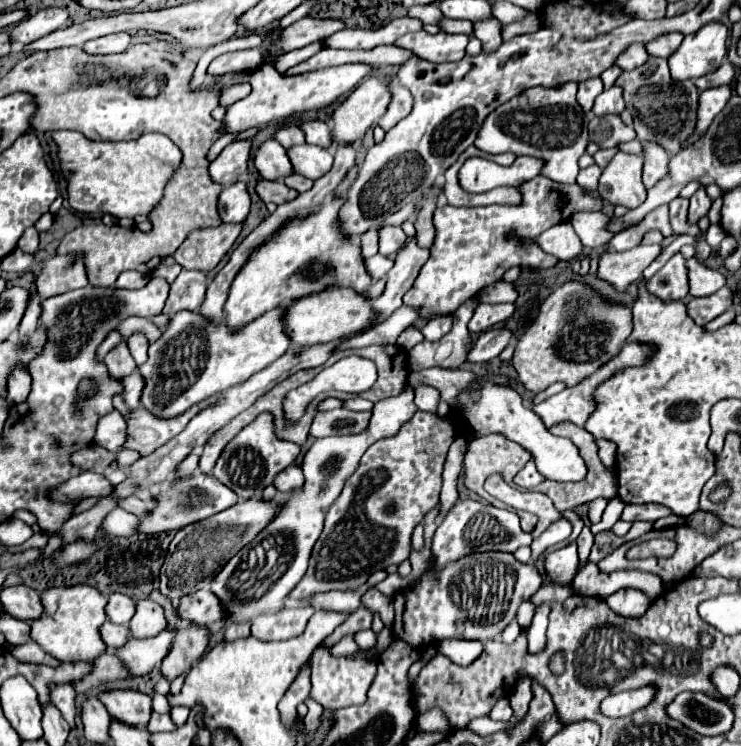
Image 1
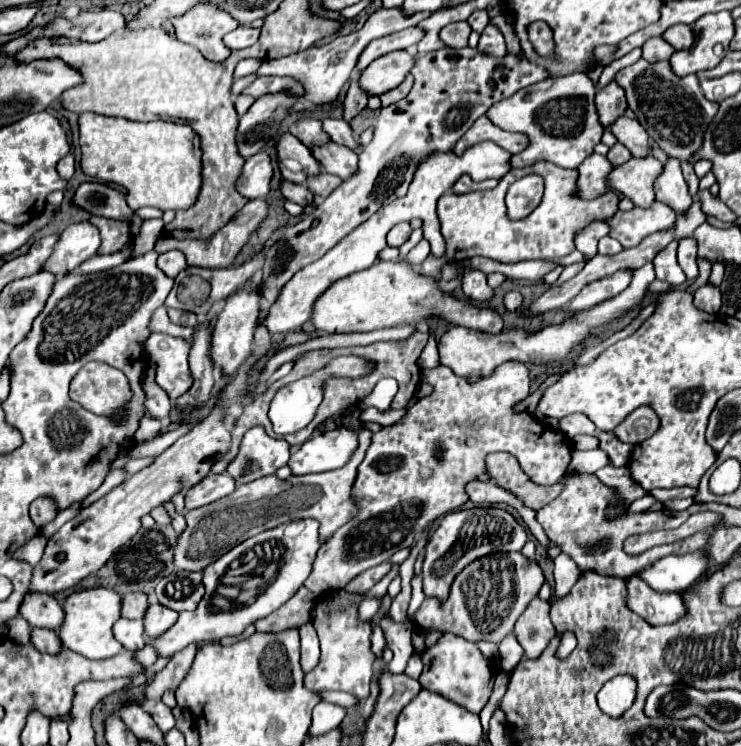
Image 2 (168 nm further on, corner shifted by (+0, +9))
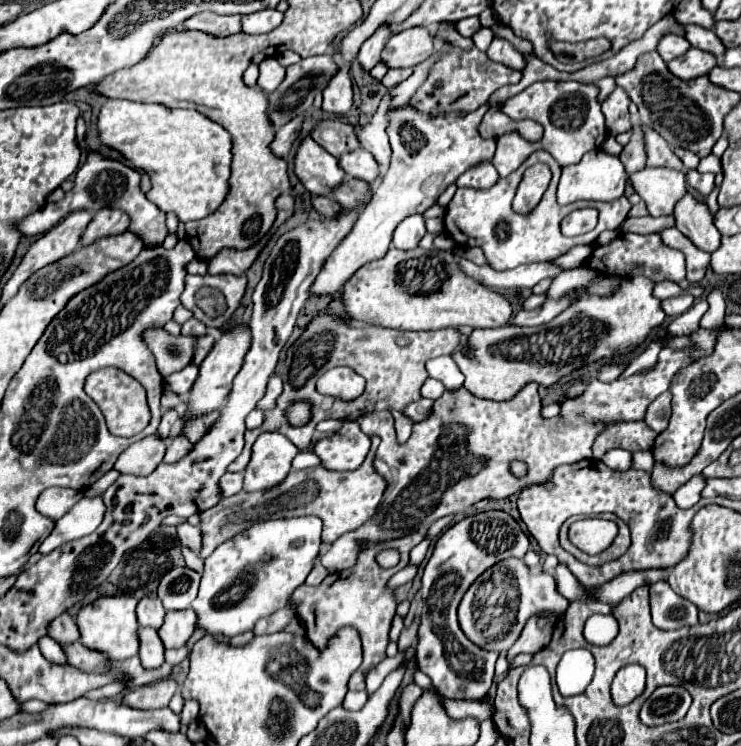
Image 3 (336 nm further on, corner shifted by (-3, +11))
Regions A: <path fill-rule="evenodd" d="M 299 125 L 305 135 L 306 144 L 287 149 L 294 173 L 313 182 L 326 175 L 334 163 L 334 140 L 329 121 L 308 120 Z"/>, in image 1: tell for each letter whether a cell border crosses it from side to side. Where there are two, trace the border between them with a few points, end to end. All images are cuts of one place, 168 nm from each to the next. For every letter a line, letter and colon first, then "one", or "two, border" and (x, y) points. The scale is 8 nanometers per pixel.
A: two, border (306, 144), (322, 146), (332, 151)

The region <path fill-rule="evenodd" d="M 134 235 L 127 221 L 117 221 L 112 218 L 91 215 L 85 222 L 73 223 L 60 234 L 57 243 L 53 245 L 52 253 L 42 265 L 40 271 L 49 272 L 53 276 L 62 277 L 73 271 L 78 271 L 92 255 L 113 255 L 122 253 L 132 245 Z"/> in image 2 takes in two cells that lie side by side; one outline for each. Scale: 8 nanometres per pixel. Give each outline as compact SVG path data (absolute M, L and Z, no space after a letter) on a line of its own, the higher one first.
M91 215L87 219L99 231L101 243L96 255L113 255L122 253L132 245L134 235L127 221Z
M88 220L70 224L60 234L40 271L49 272L57 278L77 272L83 262L96 255L100 243L99 231Z

